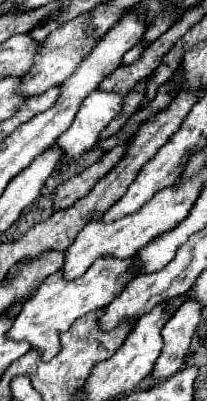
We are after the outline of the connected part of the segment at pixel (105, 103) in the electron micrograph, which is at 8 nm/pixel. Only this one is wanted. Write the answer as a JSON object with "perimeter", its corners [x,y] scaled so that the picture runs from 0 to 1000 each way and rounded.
{"perimeter":[[[454,224],[386,264],[348,314],[280,344],[280,359],[309,379],[300,399],[377,399],[406,379],[454,369],[483,329],[522,314],[541,294],[580,279],[589,234]]]}

